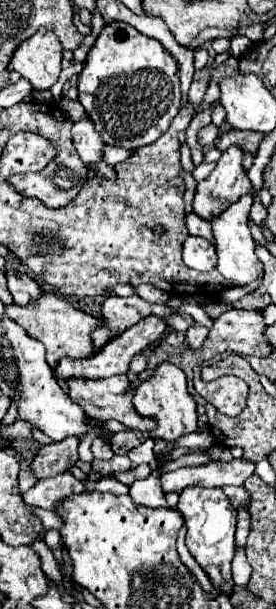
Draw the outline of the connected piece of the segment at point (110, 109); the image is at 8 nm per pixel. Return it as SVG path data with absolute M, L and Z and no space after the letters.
M110 22L98 34L78 78L78 100L106 144L140 148L164 134L180 110L178 62L164 46L124 22Z

